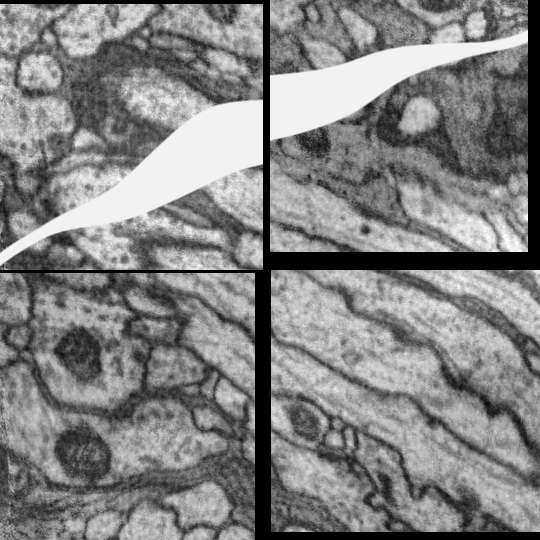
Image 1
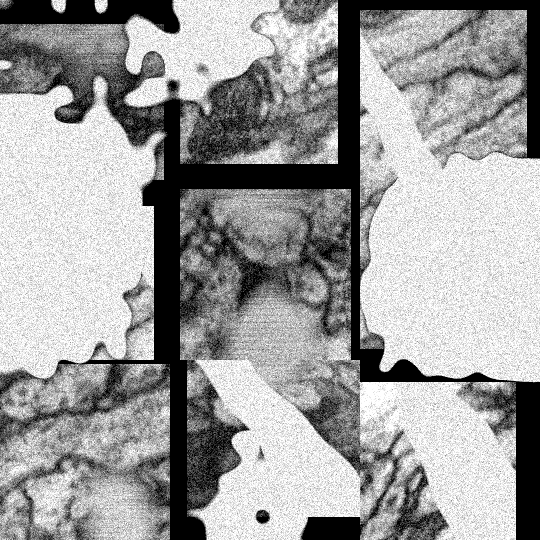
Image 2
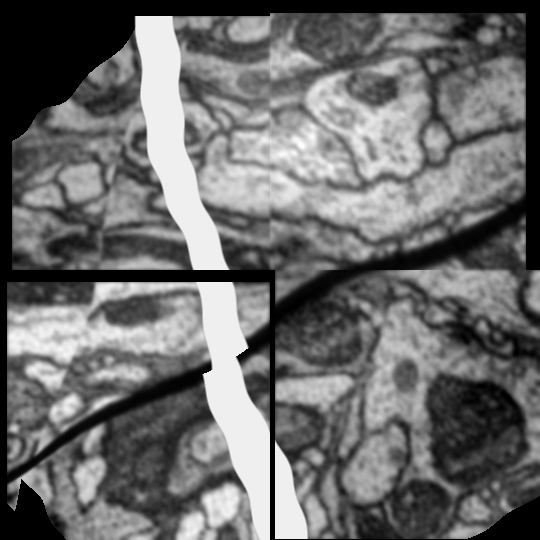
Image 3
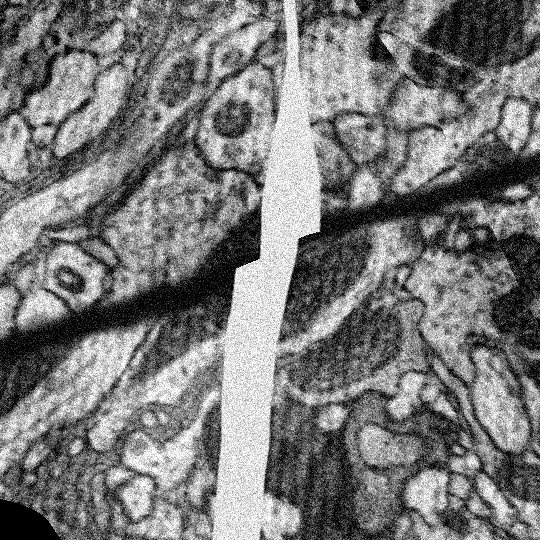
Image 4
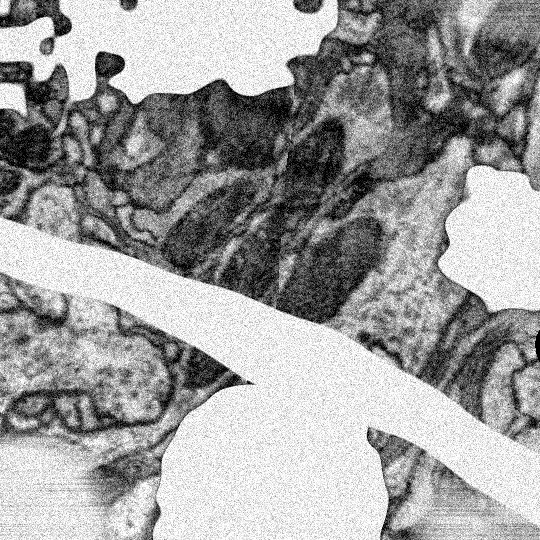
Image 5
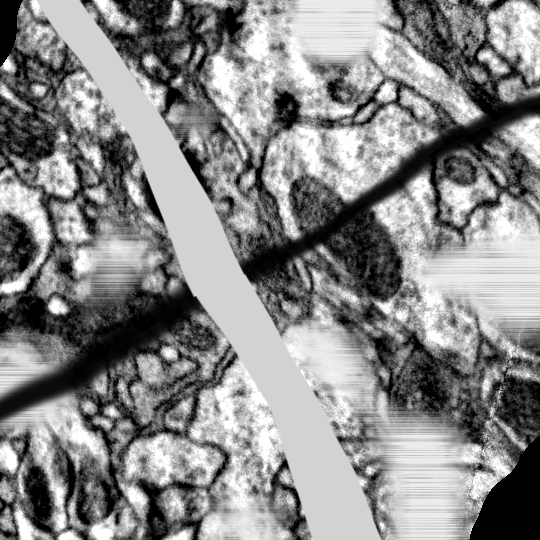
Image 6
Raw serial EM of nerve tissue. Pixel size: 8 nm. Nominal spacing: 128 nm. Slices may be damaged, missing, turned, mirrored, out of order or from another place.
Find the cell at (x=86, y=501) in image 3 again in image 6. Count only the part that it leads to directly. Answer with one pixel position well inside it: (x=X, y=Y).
(x=83, y=260)

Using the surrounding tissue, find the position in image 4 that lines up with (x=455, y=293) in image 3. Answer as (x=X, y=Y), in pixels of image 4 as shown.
(x=470, y=226)

